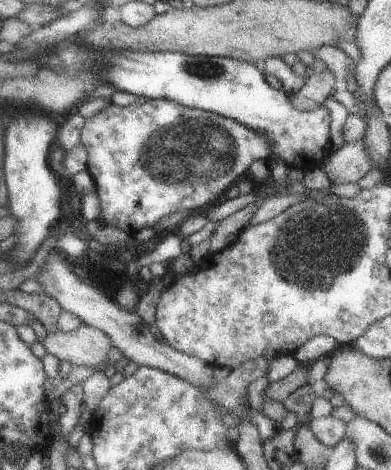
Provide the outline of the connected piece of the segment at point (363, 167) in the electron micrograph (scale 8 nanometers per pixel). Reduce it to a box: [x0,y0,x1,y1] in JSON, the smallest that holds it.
[319,139,374,184]

